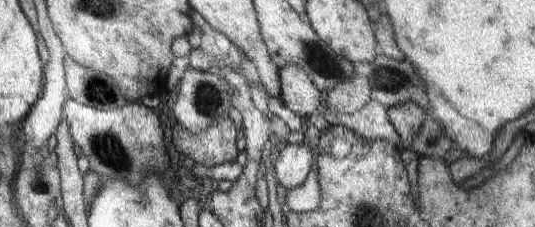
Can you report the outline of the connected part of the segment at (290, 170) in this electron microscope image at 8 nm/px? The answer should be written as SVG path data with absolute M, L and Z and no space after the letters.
M310 141L286 145L274 161L274 176L285 190L294 189L304 183L312 164L313 152Z

